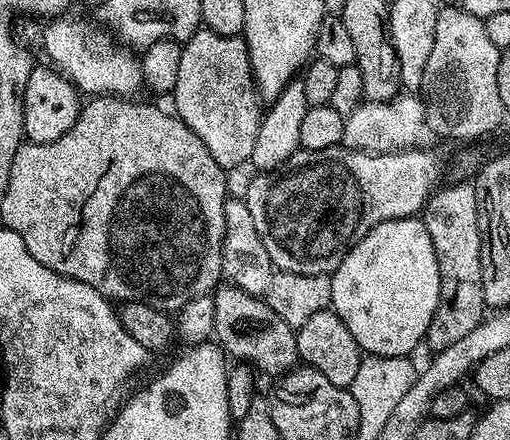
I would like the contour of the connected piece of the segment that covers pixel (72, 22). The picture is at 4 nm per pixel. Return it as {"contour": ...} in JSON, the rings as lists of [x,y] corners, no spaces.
{"contour":[[[58,16],[46,26],[42,34],[42,46],[46,49],[45,61],[55,67],[58,73],[69,78],[79,91],[86,96],[134,96],[143,89],[142,63],[133,49],[119,44],[101,25],[90,25],[71,16]]]}

